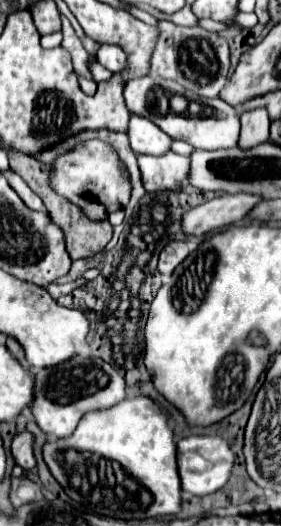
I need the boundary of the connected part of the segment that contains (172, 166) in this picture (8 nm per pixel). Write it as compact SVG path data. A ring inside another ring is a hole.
M168 152L164 156L138 156L138 166L142 170L142 182L146 192L174 190L178 192L188 180L188 162L190 158Z

